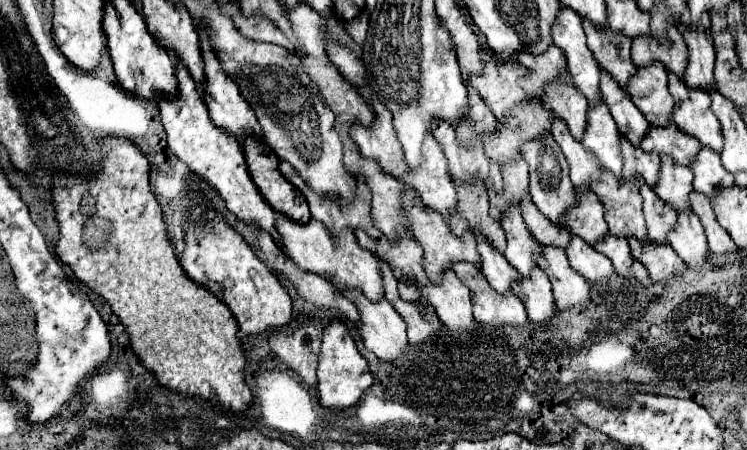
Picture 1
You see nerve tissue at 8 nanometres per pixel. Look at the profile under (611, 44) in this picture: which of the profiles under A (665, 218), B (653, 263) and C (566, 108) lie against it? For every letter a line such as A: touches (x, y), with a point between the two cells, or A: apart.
A: apart
B: apart
C: apart

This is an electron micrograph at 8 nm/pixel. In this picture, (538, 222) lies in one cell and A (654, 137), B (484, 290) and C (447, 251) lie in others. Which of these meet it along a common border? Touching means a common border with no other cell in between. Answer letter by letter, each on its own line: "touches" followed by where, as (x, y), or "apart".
A: apart
B: apart
C: apart

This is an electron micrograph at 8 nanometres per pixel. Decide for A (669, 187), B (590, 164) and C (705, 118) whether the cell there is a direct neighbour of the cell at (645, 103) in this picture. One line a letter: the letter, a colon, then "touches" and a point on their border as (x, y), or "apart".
A: apart
B: apart
C: touches (671, 95)

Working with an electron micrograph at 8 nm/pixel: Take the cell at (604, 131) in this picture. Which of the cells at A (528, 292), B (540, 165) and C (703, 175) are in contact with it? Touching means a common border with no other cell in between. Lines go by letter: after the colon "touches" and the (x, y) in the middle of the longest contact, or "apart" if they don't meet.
A: apart
B: apart
C: apart

